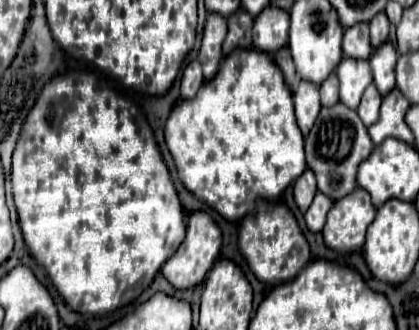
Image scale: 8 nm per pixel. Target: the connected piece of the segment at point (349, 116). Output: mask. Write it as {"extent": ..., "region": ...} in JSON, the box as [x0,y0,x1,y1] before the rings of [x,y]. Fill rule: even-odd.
{"extent":[305,102,373,202],"region":[[[341,102],[331,108],[321,108],[321,114],[311,128],[309,136],[305,138],[305,156],[307,156],[307,168],[313,170],[317,178],[319,192],[327,194],[333,202],[345,198],[357,188],[357,168],[363,160],[369,158],[373,150],[373,142],[367,134],[367,128],[363,126],[361,118],[355,110],[343,106]]]}

